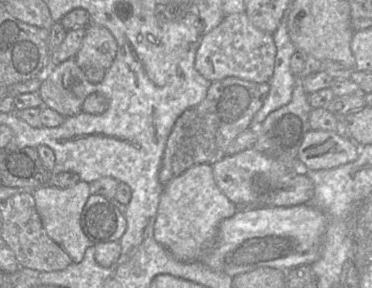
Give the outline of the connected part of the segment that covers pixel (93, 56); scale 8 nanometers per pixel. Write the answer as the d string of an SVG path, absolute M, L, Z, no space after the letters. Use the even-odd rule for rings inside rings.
M91 23L85 29L81 48L75 56L77 65L84 71L91 67L107 70L116 57L115 38L108 29L100 25Z

